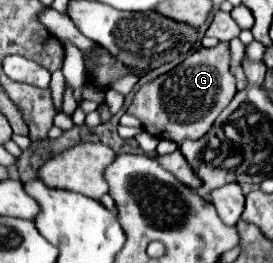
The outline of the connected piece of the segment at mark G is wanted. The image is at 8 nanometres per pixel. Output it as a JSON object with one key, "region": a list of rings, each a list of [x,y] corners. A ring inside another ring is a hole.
{"region":[[[219,42],[215,48],[197,50],[171,72],[143,84],[127,112],[137,116],[143,122],[143,128],[155,138],[167,138],[175,144],[181,144],[187,138],[199,140],[237,92],[235,76],[229,72],[229,60],[231,50],[227,42]]]}

